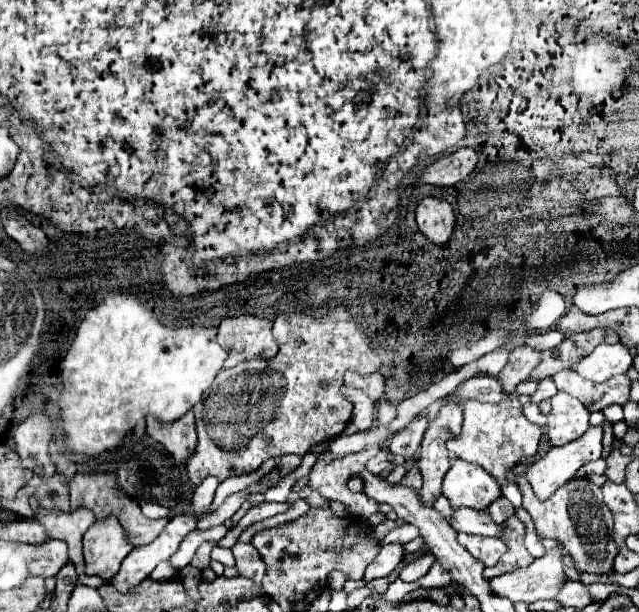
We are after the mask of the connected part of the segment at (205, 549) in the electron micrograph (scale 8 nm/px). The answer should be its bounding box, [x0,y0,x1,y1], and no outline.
[192,541,216,569]

